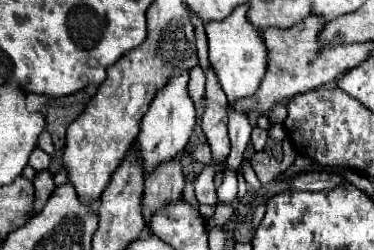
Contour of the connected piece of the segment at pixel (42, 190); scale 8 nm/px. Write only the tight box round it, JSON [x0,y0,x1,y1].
[32,172,54,216]

